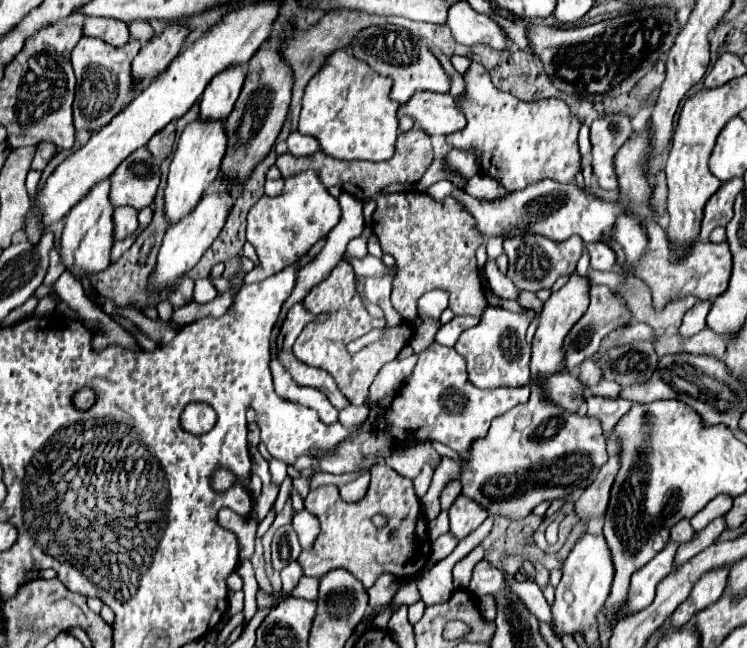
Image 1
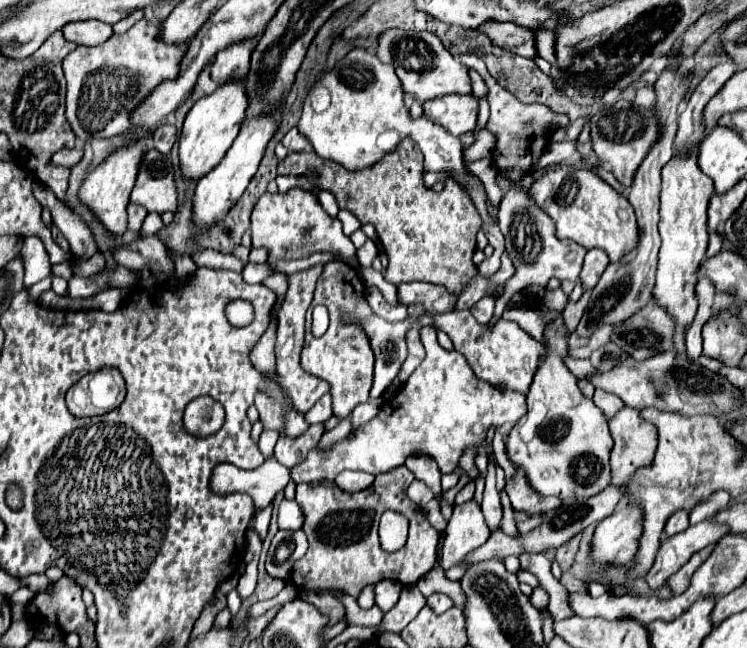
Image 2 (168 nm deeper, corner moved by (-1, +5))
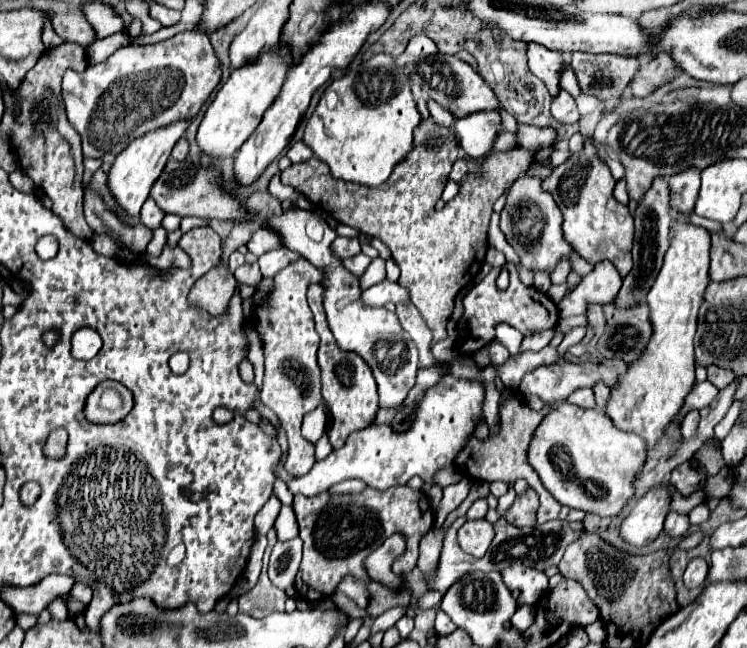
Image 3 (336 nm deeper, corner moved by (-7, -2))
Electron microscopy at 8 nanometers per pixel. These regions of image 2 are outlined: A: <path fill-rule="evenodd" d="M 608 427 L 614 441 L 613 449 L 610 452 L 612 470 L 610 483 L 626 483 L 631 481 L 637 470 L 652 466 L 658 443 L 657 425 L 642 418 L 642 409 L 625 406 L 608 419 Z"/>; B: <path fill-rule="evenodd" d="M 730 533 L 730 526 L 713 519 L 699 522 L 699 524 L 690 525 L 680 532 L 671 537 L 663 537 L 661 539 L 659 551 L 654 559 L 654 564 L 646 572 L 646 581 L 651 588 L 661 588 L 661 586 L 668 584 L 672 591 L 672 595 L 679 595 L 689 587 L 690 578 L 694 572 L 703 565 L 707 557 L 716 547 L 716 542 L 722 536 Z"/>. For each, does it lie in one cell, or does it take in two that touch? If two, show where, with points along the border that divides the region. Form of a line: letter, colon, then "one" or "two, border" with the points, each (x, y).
A: one
B: two, border (715, 545), (710, 544), (696, 551), (667, 579), (666, 583)

